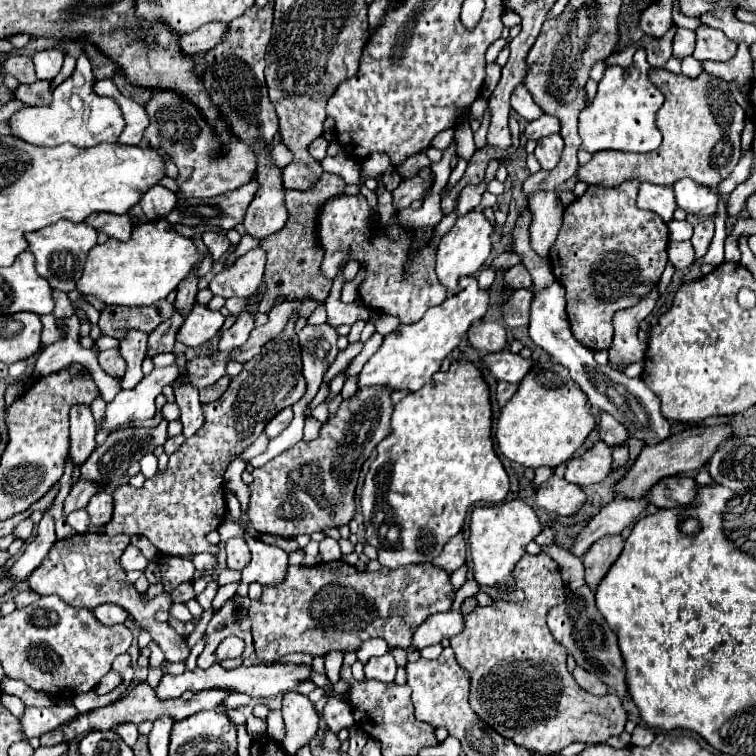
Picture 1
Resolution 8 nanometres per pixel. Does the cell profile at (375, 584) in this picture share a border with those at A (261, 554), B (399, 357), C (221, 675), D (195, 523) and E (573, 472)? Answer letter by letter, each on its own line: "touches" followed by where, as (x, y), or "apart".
A: touches (281, 583)
B: apart
C: touches (267, 663)
D: apart
E: apart

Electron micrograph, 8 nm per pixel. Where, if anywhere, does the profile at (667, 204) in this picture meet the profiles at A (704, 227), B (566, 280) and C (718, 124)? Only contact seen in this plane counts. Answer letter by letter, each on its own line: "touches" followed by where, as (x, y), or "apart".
A: apart
B: touches (646, 209)
C: touches (655, 183)

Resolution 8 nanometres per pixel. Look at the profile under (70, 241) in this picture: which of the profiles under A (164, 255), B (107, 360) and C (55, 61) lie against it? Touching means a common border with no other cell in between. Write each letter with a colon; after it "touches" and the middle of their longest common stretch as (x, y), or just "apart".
A: touches (84, 265)
B: apart
C: apart

